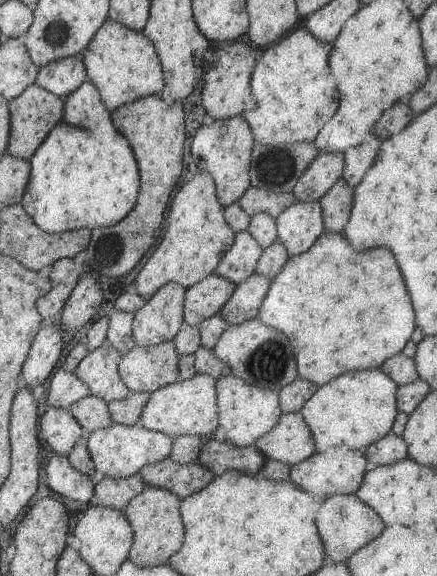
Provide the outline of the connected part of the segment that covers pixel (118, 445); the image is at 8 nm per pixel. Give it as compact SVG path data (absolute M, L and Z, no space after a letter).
M112 423L108 428L93 430L89 438L89 449L94 459L95 470L105 477L123 479L139 472L143 466L160 462L169 456L172 438L160 431L149 431L136 425Z

